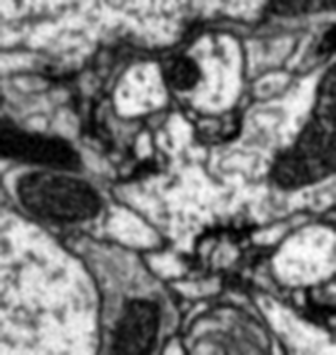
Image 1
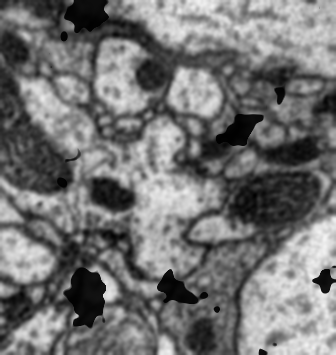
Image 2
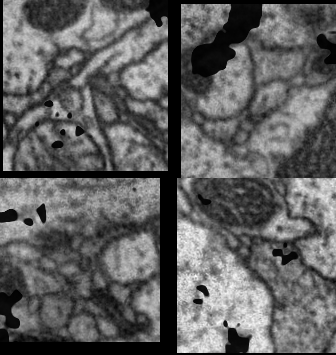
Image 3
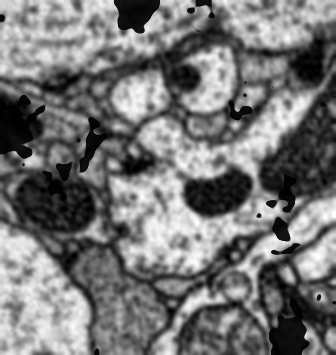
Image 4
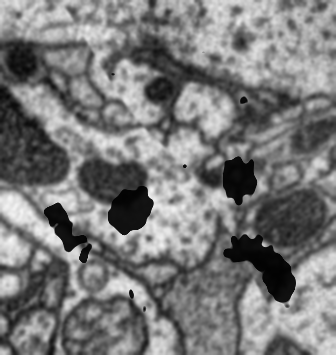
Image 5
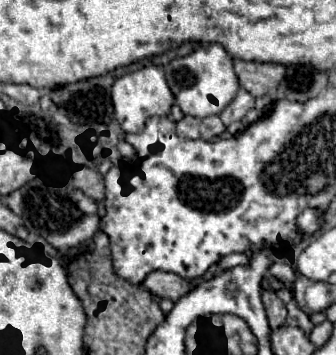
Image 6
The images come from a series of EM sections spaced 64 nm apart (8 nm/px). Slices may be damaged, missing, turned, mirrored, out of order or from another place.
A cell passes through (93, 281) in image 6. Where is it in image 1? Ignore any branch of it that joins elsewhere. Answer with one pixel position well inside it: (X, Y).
(130, 344)

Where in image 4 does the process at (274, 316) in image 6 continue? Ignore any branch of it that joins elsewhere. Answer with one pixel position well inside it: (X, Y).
(273, 299)

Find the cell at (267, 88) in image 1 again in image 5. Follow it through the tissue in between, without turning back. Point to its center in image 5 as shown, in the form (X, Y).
(78, 89)

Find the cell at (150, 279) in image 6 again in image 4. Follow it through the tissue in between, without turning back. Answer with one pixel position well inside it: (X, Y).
(171, 286)

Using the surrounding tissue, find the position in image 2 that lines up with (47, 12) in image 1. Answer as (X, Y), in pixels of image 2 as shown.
(288, 12)

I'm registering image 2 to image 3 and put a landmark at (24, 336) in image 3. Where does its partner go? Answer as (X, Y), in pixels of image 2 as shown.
(302, 172)

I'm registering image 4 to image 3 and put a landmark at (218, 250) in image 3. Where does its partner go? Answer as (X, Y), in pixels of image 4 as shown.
(41, 252)

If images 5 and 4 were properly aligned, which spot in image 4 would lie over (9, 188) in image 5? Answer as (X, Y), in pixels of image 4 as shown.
(317, 200)

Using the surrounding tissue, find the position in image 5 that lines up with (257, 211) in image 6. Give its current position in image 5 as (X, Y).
(69, 199)

